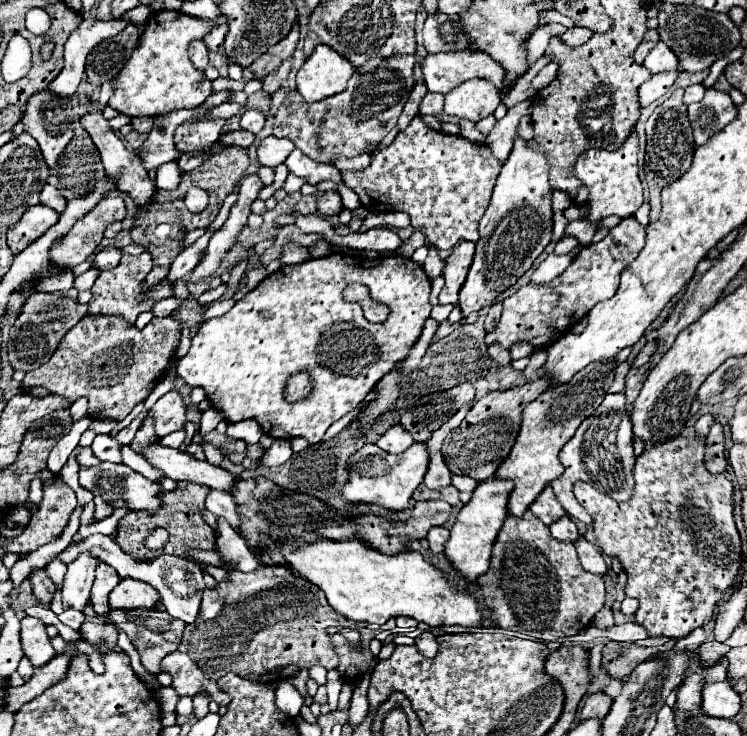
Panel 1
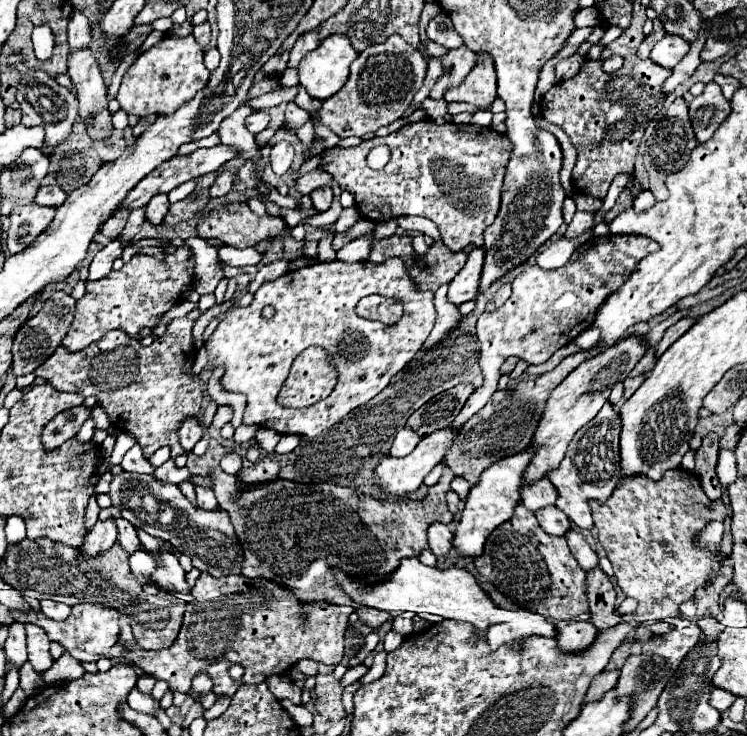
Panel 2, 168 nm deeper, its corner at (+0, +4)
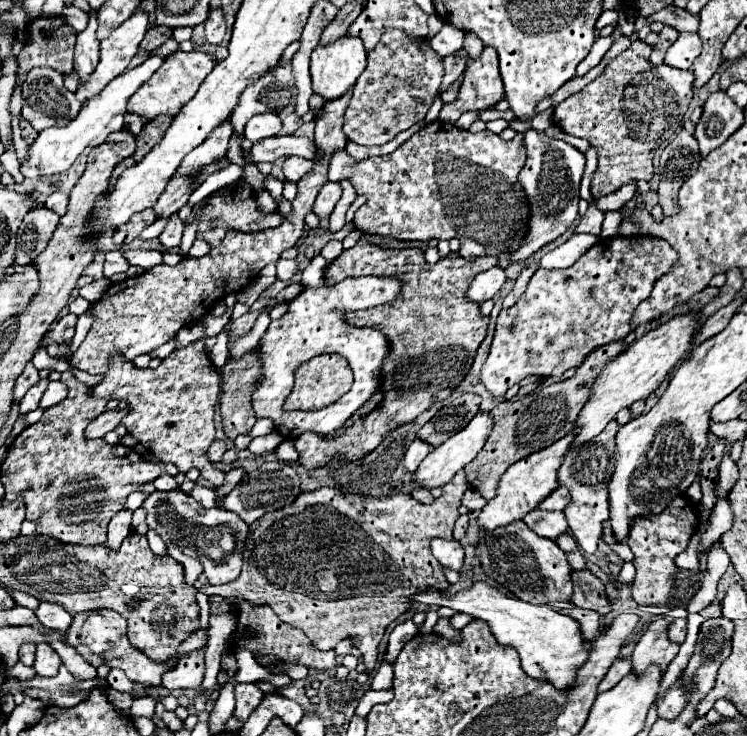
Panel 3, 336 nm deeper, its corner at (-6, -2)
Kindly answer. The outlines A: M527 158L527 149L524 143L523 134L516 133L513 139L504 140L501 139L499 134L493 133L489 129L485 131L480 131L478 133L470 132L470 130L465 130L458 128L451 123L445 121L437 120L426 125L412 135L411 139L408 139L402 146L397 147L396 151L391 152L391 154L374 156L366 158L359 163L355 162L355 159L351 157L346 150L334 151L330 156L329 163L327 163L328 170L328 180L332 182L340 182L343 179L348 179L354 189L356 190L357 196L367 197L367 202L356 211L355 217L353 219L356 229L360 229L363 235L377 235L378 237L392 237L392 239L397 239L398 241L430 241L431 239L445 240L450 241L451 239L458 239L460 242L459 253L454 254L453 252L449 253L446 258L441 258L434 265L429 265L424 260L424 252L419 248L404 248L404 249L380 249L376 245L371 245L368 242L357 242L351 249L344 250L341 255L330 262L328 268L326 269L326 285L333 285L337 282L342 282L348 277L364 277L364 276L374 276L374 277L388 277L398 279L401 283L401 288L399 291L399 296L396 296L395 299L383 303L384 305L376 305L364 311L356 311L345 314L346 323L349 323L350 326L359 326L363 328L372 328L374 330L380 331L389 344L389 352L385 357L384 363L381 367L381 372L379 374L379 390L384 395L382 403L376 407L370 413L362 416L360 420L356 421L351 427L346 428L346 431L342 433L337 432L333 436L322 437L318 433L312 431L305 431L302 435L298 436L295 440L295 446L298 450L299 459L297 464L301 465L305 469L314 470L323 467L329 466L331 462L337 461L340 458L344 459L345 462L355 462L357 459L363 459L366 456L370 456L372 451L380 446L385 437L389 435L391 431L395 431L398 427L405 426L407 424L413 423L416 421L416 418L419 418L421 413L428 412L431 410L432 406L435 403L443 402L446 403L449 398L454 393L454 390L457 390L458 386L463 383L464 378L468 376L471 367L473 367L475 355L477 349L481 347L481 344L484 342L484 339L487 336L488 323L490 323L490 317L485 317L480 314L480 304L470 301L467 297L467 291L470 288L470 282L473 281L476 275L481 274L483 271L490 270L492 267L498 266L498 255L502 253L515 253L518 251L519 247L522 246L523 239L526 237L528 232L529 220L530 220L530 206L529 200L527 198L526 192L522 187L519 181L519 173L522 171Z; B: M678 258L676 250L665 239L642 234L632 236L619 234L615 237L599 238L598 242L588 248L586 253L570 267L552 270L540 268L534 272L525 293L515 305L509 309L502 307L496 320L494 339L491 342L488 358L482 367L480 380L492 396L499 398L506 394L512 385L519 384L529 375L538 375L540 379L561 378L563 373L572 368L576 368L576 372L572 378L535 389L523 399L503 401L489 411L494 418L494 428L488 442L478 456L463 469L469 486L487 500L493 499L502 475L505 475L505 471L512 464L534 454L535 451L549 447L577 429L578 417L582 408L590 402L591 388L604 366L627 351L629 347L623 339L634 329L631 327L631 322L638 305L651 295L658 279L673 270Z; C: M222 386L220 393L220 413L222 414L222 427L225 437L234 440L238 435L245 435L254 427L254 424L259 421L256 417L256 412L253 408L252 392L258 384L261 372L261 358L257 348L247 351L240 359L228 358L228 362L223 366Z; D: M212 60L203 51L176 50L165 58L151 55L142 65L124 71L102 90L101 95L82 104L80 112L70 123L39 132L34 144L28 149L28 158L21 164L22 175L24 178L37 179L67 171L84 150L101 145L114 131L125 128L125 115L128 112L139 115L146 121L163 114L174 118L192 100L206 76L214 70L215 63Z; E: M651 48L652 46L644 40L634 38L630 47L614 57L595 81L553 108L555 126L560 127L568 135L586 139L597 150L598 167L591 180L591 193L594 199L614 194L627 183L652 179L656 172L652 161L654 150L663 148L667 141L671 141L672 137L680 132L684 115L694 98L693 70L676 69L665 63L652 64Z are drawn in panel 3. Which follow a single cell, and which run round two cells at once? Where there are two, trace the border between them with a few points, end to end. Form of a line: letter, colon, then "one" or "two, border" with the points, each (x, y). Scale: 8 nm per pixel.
A: two, border (457, 253), (467, 259), (484, 255), (497, 256)
B: two, border (622, 339), (611, 340), (598, 346), (576, 368)
C: one
D: two, border (165, 58), (159, 68), (128, 100), (126, 108), (129, 111)
E: one

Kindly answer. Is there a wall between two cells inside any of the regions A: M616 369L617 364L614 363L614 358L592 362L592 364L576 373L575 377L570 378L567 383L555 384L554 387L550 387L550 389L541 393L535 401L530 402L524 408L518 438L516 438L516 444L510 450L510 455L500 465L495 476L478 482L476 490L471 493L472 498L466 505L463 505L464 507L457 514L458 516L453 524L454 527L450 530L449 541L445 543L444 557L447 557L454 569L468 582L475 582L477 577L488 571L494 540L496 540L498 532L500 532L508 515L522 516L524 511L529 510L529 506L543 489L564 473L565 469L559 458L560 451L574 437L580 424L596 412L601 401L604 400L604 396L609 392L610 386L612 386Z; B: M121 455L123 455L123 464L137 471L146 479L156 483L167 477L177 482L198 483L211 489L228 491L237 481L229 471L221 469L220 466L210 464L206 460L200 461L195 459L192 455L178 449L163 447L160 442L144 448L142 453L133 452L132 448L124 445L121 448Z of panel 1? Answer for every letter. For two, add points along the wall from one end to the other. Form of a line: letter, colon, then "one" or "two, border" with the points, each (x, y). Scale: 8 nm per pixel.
A: two, border (495, 476), (507, 478), (513, 482), (513, 488), (509, 493), (507, 502), (508, 514)
B: two, border (140, 454), (143, 454), (166, 476)

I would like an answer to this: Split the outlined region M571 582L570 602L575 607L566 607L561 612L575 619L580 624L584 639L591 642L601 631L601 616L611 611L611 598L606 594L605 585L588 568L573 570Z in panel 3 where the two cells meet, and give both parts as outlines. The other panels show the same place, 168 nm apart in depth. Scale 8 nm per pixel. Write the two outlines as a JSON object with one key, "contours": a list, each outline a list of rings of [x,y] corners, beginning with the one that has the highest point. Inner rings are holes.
{"contours":[[[[588,568],[573,570],[571,574],[573,590],[570,602],[578,607],[597,611],[600,616],[610,613],[610,597],[607,596],[605,585]]],[[[575,606],[561,609],[561,612],[564,615],[569,615],[580,624],[580,629],[586,641],[593,641],[596,634],[601,631],[601,616],[593,609]]]]}

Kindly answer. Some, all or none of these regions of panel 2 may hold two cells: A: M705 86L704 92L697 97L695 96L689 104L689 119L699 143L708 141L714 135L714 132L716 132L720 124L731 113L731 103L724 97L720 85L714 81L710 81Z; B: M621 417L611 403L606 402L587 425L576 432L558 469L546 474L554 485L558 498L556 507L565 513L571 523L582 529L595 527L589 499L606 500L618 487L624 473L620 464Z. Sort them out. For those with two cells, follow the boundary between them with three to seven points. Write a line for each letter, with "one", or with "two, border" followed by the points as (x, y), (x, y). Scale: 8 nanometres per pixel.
A: one
B: one

